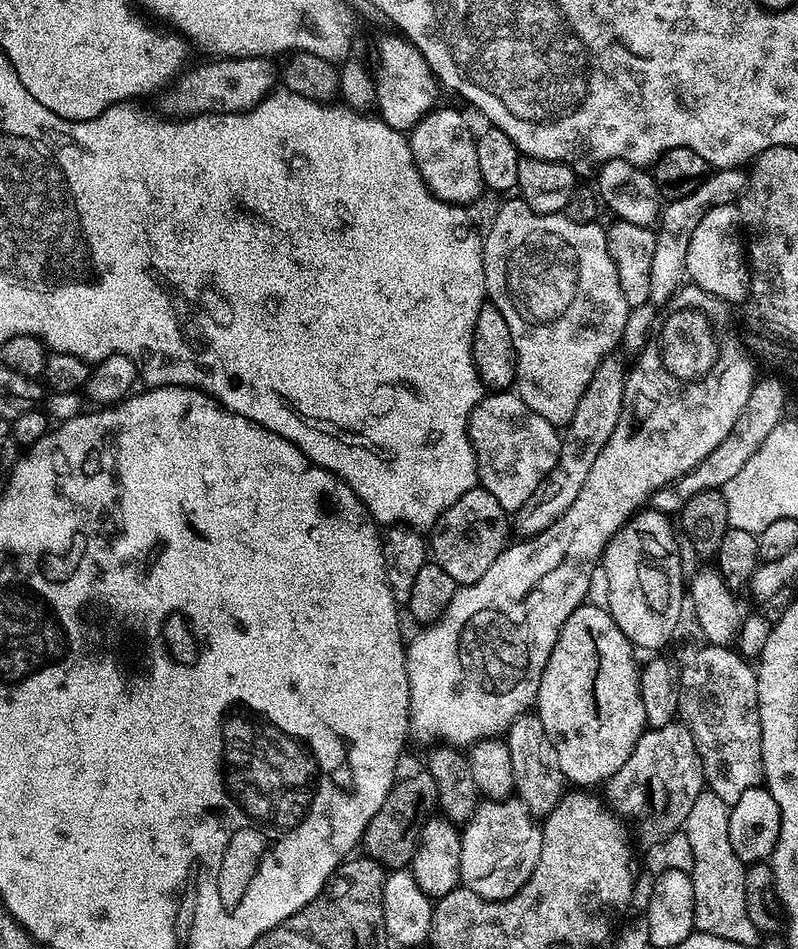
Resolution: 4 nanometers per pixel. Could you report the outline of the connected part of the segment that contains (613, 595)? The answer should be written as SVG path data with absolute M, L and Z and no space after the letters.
M641 510L628 523L623 524L612 541L604 547L602 572L604 568L604 580L608 583L606 607L622 634L626 634L626 638L637 649L663 649L660 647L675 634L680 624L680 615L686 612L686 579L679 562L677 539L673 521L667 515L653 510Z

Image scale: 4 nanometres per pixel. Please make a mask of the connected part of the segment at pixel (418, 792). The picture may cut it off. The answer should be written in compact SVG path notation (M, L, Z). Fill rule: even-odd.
M420 768L420 771L406 778L401 777L392 785L390 794L382 804L382 809L370 820L370 824L364 831L361 843L362 848L367 851L365 853L387 869L405 869L411 863L416 851L417 824L427 811L435 809L438 801L437 783L427 769Z

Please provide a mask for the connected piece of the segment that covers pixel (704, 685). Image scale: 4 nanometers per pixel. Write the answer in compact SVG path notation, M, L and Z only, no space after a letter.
M704 646L704 649L680 668L679 719L696 739L696 749L704 763L704 779L707 791L718 794L729 806L738 802L746 790L761 787L764 780L762 762L762 726L760 725L760 703L756 669L747 659L728 646Z

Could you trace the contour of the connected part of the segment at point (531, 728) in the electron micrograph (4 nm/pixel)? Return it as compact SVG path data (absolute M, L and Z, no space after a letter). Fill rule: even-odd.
M534 712L520 715L506 730L504 738L510 749L510 762L513 763L517 799L523 801L529 812L536 818L543 818L552 812L566 788L564 775L558 767L557 754L550 745L540 716Z

